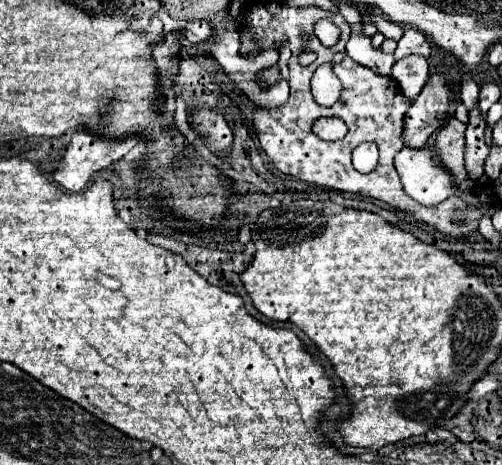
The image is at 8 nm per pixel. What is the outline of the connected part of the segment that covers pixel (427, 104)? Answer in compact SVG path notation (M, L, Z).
M434 73L404 115L404 145L410 149L422 149L428 137L446 121L450 113L452 91L448 79L442 73Z

